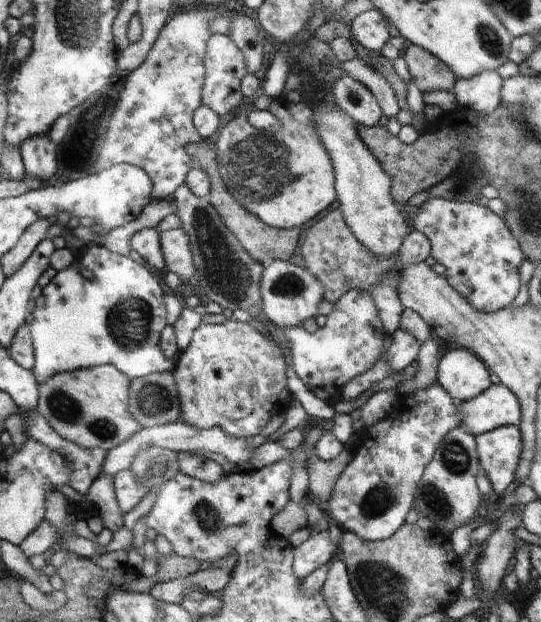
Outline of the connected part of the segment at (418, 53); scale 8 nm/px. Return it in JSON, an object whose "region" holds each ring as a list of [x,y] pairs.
{"region":[[[411,43],[403,52],[410,75],[417,88],[423,92],[449,90],[453,92],[458,77],[430,51]]]}

